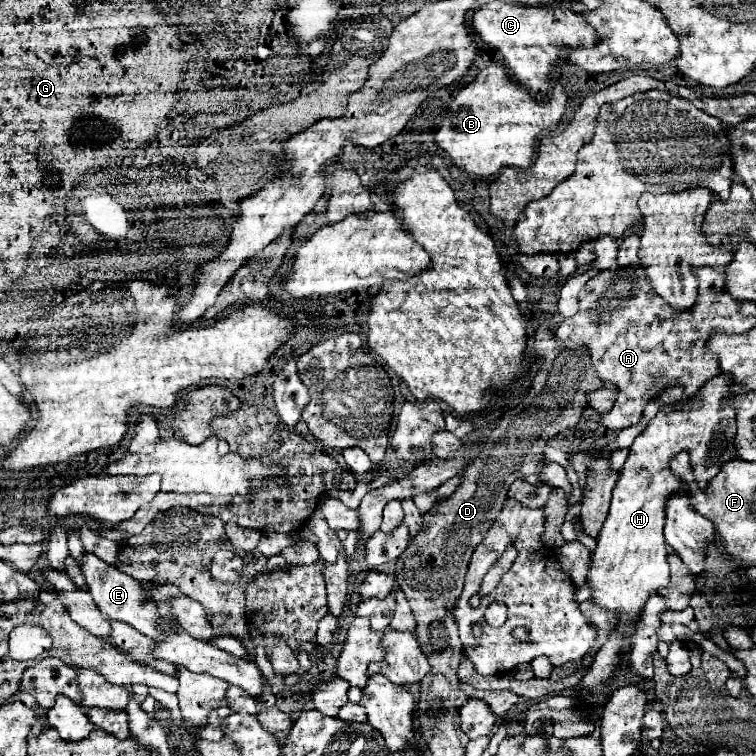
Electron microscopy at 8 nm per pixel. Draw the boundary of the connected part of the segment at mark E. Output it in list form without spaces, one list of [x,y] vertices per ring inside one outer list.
[[[88,551],[82,553],[80,569],[82,569],[82,575],[86,579],[86,587],[88,587],[94,603],[100,607],[102,613],[106,613],[110,619],[118,619],[118,621],[124,621],[124,623],[132,625],[134,629],[138,629],[142,635],[146,635],[150,639],[164,639],[160,627],[170,623],[170,619],[162,619],[158,615],[152,601],[148,601],[150,595],[144,593],[144,589],[140,587],[140,583],[136,579],[122,573],[114,565],[104,563],[100,557],[96,557],[94,553],[88,553]]]

